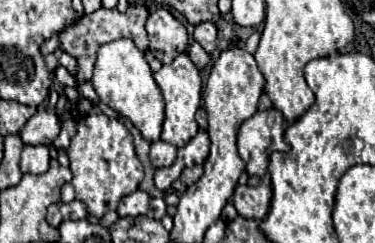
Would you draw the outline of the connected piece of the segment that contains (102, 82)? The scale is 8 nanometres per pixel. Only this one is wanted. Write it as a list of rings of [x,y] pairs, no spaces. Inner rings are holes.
[[[116,39],[100,47],[92,85],[100,101],[110,109],[118,111],[120,115],[128,117],[138,127],[142,137],[148,137],[148,141],[160,139],[164,121],[164,97],[160,93],[158,83],[152,77],[146,55],[134,45],[132,39]]]

